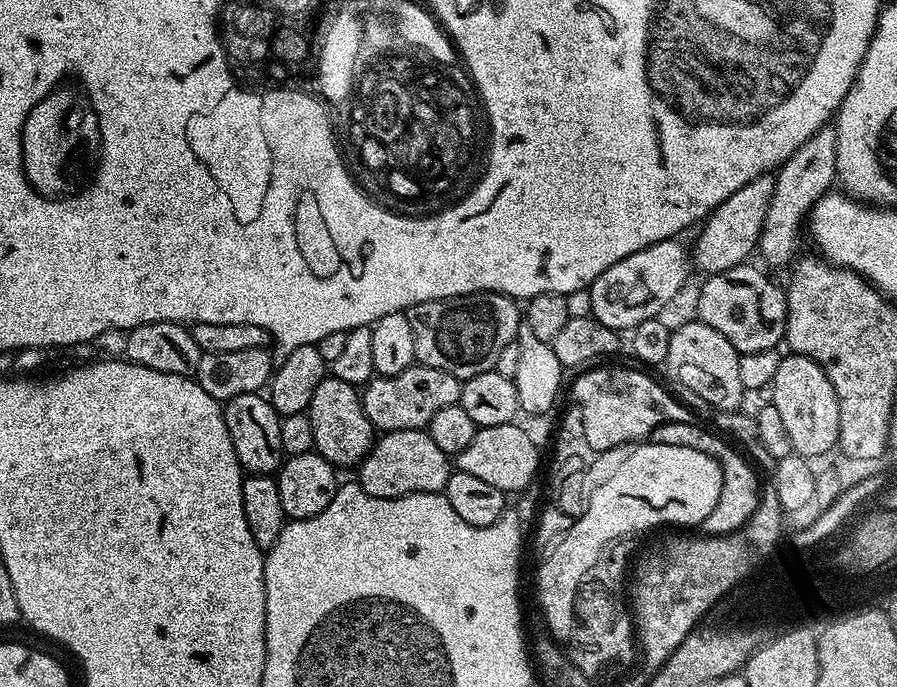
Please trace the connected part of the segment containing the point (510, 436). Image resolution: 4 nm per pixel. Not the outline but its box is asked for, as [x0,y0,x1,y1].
[454,422,540,494]

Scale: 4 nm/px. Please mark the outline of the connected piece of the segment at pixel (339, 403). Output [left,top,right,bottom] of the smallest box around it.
[307,374,374,470]

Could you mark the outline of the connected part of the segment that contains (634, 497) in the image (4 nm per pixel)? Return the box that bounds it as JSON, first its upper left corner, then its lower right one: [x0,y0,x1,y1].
[544,442,722,576]

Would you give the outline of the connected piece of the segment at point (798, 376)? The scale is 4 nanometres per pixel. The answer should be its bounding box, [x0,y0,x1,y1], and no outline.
[770,354,838,458]

